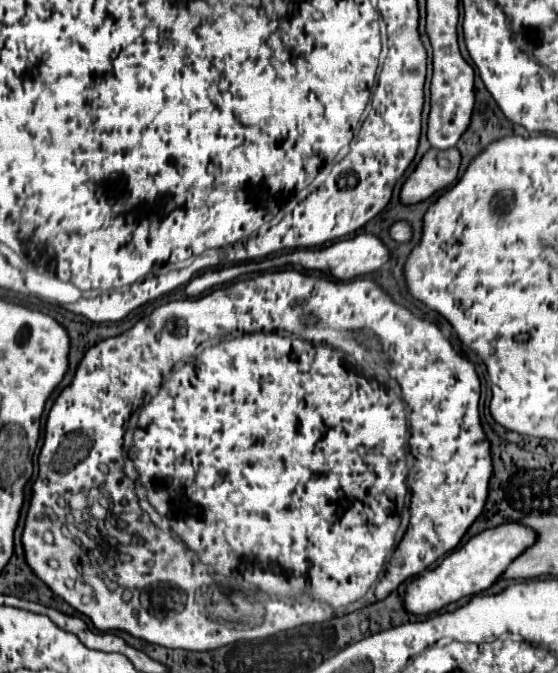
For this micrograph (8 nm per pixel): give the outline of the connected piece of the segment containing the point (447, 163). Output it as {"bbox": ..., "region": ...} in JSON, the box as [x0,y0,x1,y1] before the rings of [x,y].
{"bbox":[400,148,462,204],"region":[[[430,148],[416,166],[416,170],[410,174],[410,178],[406,180],[406,184],[402,186],[400,200],[404,204],[416,204],[450,186],[458,178],[460,160],[462,158],[458,156],[456,148],[452,150]]]}

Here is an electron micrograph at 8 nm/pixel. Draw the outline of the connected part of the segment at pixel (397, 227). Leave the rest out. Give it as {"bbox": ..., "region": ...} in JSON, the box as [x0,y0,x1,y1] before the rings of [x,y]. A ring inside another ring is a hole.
{"bbox":[390,222,412,242],"region":[[[396,222],[392,228],[390,228],[390,236],[396,240],[396,242],[408,242],[412,240],[412,226],[408,222]]]}

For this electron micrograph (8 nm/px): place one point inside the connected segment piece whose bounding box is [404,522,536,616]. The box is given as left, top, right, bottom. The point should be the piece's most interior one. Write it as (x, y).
(472, 568)

